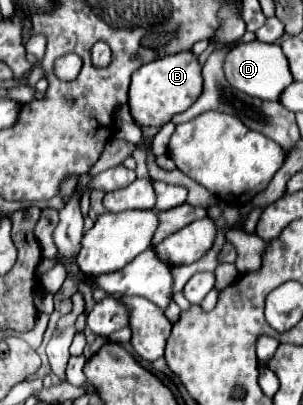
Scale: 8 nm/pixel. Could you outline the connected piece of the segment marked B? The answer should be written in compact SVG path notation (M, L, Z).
M179 52L173 56L165 56L141 66L131 76L129 86L129 112L133 122L139 126L163 126L167 124L177 112L187 110L201 94L203 78L201 66L193 52Z

